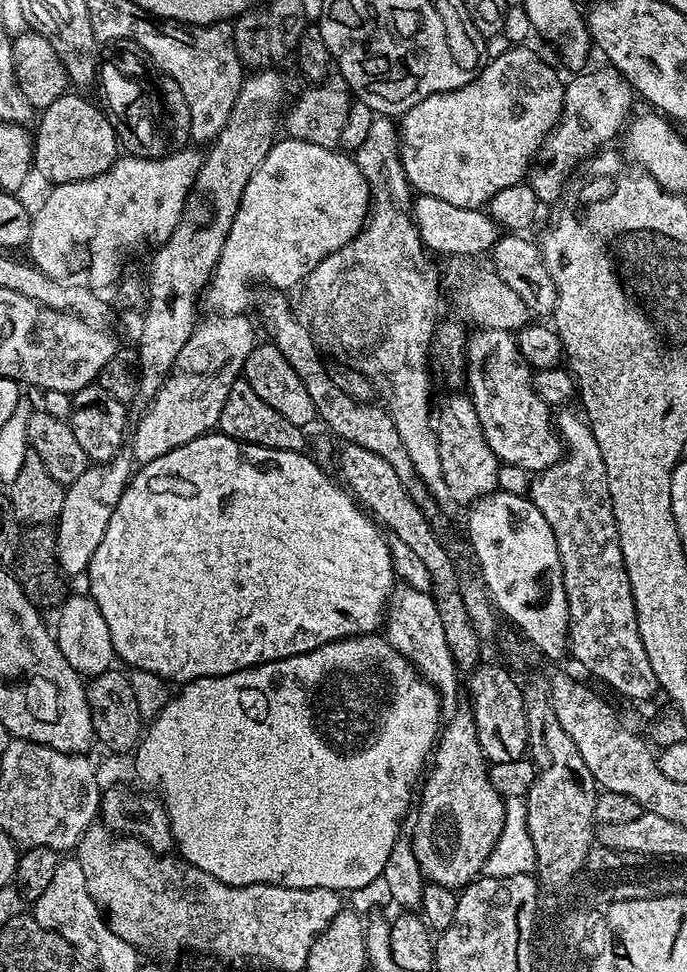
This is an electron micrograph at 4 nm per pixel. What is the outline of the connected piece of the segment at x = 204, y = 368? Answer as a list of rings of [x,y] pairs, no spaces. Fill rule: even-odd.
[[[216,314],[211,318],[213,320],[205,324],[204,321],[197,323],[186,346],[182,346],[182,354],[178,354],[172,372],[164,379],[164,385],[145,407],[148,409],[137,426],[135,423],[130,450],[137,465],[154,462],[154,458],[162,458],[162,454],[194,438],[209,435],[219,425],[222,406],[226,406],[228,387],[243,373],[246,358],[256,347],[258,337],[247,315]]]

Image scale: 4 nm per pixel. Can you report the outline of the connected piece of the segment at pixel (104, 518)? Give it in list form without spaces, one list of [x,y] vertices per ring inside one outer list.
[[[121,454],[107,464],[92,464],[73,484],[67,485],[60,518],[54,524],[56,562],[65,577],[83,577],[87,573],[90,558],[94,558],[94,550],[98,550],[106,526],[110,526],[110,518],[114,518],[114,510],[133,475],[133,457]]]

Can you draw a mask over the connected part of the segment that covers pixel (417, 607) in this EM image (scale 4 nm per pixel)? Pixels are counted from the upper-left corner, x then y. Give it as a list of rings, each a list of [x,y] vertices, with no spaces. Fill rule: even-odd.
[[[404,586],[395,593],[394,607],[390,612],[392,633],[390,639],[402,652],[406,653],[413,665],[440,693],[445,705],[456,700],[456,672],[458,665],[452,657],[452,647],[446,642],[446,629],[442,626],[442,614],[438,614],[435,595],[431,591]],[[396,604],[396,609],[395,608]],[[393,611],[393,612],[392,612]]]

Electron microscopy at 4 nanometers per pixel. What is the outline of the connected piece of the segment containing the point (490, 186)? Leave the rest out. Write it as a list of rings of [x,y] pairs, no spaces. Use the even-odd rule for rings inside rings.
[[[512,46],[509,52],[504,52],[501,56],[496,56],[492,61],[485,63],[477,71],[475,78],[466,86],[462,86],[453,92],[439,92],[430,94],[418,106],[414,106],[408,112],[403,113],[398,120],[398,155],[402,164],[402,170],[408,178],[408,183],[421,196],[433,196],[442,198],[442,202],[450,202],[450,206],[459,208],[479,208],[483,209],[488,200],[498,194],[498,190],[506,190],[506,186],[514,186],[525,179],[526,173],[536,155],[540,150],[540,145],[544,143],[544,137],[556,127],[560,121],[560,111],[564,101],[565,81],[560,80],[560,76],[540,57],[528,49],[528,46]]]

